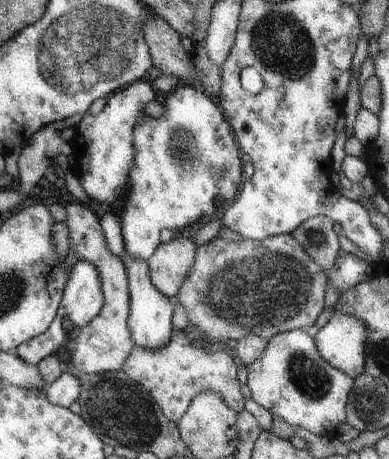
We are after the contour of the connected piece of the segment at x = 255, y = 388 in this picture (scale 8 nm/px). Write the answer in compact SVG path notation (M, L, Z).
M293 329L279 332L268 339L267 347L261 353L259 359L255 359L247 365L247 386L251 390L251 399L264 407L272 417L282 417L285 423L295 425L323 437L327 433L333 433L339 423L345 421L345 405L350 401L350 393L353 391L353 379L349 374L343 373L323 358L318 351L318 345L308 333L307 329Z

